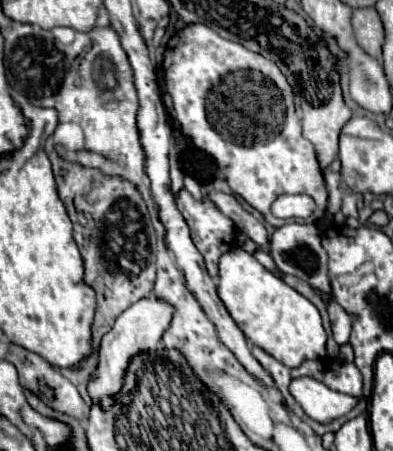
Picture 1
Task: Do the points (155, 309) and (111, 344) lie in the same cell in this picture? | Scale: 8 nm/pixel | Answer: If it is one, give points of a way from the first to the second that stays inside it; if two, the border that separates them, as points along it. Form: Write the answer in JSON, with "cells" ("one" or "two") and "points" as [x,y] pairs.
{"cells":"one","points":[[132,331]]}

